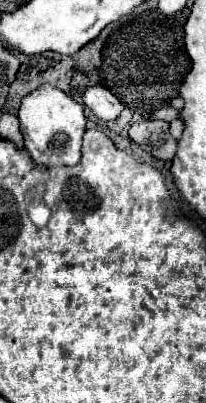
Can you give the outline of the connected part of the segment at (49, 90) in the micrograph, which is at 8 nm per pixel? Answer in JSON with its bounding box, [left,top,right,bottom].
[18,84,86,166]

